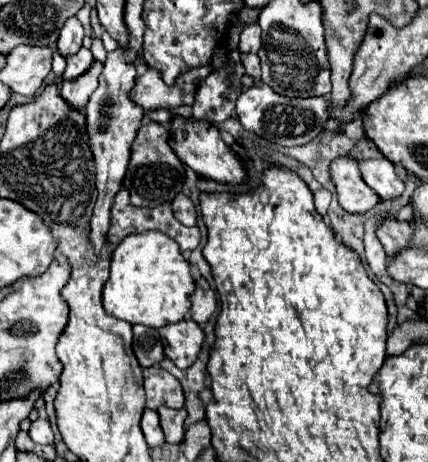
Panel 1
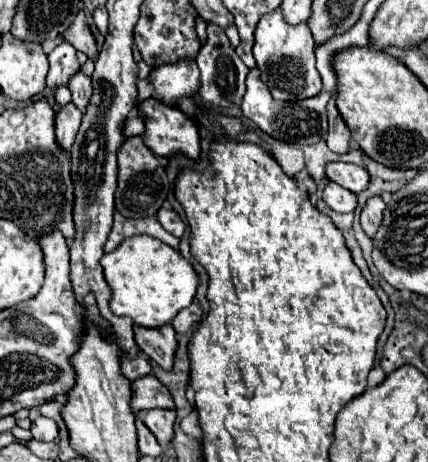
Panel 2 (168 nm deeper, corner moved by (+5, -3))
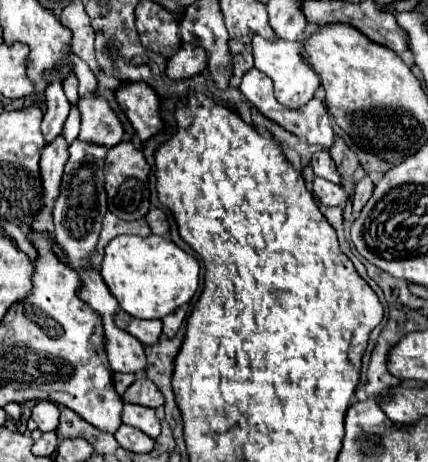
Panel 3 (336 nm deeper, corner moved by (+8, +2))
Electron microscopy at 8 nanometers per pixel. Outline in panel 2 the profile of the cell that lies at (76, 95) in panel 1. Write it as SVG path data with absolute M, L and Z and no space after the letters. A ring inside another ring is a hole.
M73 103L61 105L59 115L55 117L55 135L57 135L57 143L65 151L71 149L75 135L79 131L79 125L81 125L81 111Z

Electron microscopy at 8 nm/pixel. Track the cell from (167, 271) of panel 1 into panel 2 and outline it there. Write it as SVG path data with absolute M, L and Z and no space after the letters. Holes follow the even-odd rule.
M147 235L125 239L115 251L103 255L101 265L105 269L105 281L111 287L109 309L143 327L163 327L171 323L181 309L191 305L197 291L199 277L191 263L183 259L177 249Z

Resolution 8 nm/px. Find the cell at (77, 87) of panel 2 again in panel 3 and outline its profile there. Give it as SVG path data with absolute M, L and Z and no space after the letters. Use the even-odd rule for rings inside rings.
M100 94L80 98L78 108L82 116L78 138L84 138L84 142L100 142L100 146L108 148L122 142L122 122Z

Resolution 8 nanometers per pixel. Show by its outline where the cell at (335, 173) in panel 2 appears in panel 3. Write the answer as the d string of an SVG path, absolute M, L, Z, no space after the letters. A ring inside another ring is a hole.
M320 150L320 152L316 152L314 156L312 156L312 170L314 170L314 174L316 176L320 176L320 178L326 178L326 180L330 180L330 182L340 182L340 174L336 172L336 164L332 162L332 158L330 158L330 154L326 152L326 150Z

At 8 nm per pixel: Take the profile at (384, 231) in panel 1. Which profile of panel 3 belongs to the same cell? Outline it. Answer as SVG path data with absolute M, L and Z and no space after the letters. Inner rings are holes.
M364 176L362 180L356 182L354 188L354 198L352 198L352 206L354 206L354 214L358 214L358 210L368 202L368 198L372 196L374 190L374 182L370 180L370 176Z

